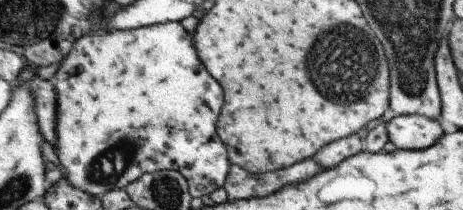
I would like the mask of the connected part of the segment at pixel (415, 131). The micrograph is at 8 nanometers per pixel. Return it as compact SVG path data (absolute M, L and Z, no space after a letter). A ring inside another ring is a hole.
M397 115L386 123L389 140L397 149L422 150L445 135L439 120L423 115Z

